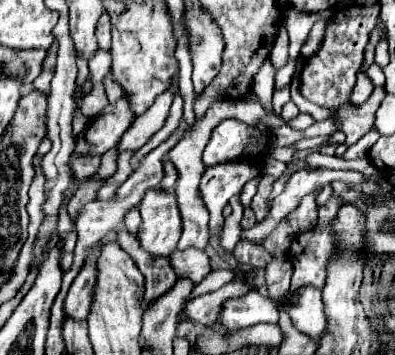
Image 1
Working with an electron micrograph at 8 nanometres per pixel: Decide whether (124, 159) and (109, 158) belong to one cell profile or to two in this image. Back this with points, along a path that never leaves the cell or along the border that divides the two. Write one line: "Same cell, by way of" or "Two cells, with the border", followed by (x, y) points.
Two cells, with the border (104, 182), (105, 180), (113, 176), (118, 170), (118, 162), (116, 161), (117, 157)

